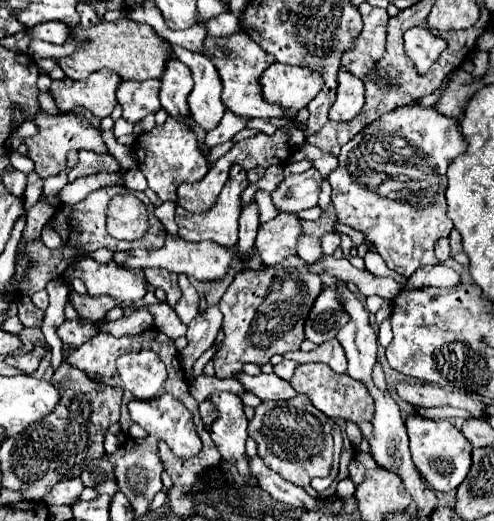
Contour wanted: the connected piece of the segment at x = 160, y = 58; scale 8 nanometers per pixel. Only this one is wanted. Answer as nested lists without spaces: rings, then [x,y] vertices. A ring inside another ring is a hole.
[[[120,18],[116,22],[100,20],[90,28],[82,28],[78,24],[70,28],[70,38],[76,40],[78,48],[70,56],[58,58],[56,62],[64,70],[64,74],[74,80],[86,78],[88,74],[100,68],[108,68],[116,72],[120,80],[142,82],[148,78],[160,78],[160,70],[164,70],[164,58],[172,54],[172,50],[168,50],[168,44],[162,42],[148,24],[140,24],[130,18]]]

